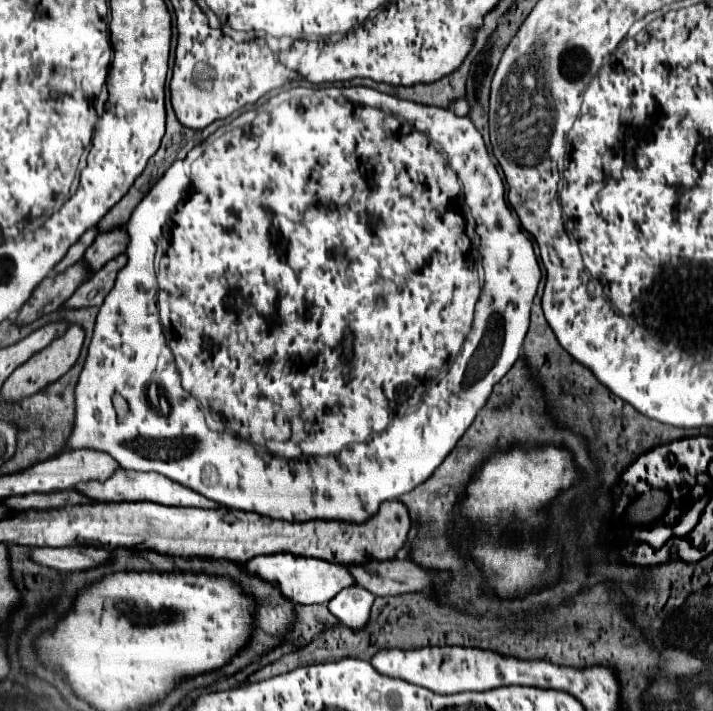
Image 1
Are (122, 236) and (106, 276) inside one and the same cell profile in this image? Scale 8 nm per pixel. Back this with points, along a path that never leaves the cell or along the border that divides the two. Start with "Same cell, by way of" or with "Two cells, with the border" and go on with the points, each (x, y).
Two cells, with the border (93, 272), (99, 271), (108, 261), (110, 261), (110, 259), (114, 259), (114, 257), (117, 257), (118, 255), (121, 255), (122, 253), (126, 252)

